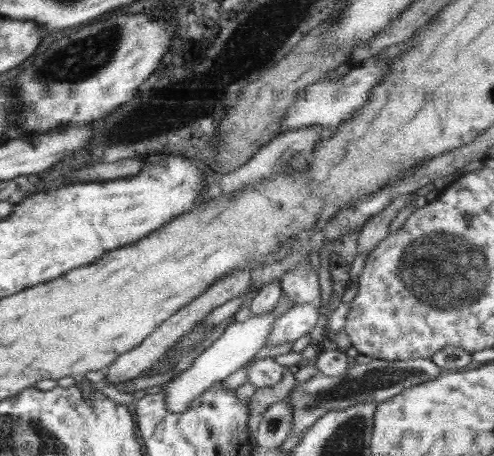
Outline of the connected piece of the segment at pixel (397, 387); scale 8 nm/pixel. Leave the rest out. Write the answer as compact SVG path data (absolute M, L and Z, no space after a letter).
M419 358L405 361L385 361L373 359L369 364L356 364L343 376L325 376L317 373L303 383L299 383L291 395L287 395L288 403L292 406L292 425L288 436L304 432L326 412L330 410L345 410L357 403L374 402L379 404L389 400L406 388L423 384L436 376L448 372L437 364L431 362L431 358Z

